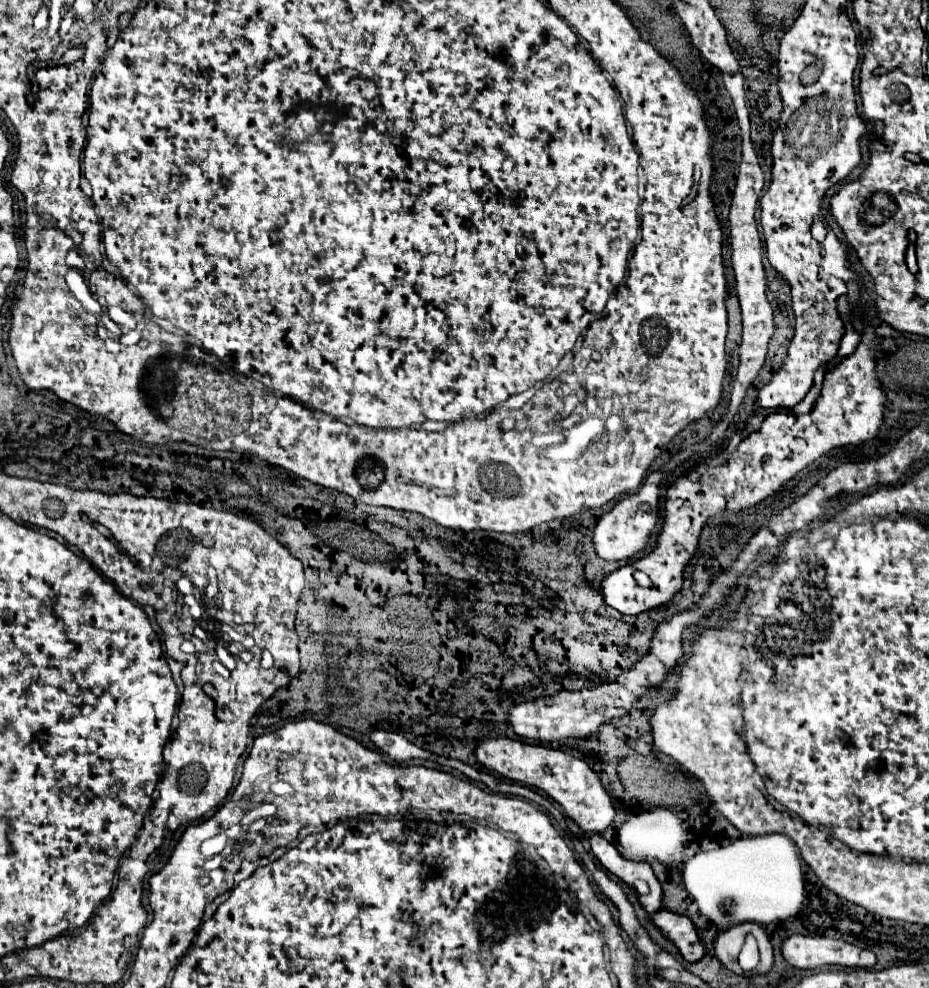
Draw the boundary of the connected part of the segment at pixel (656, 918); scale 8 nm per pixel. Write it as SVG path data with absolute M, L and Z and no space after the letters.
M660 909L652 915L652 921L680 949L682 957L688 963L696 963L706 955L706 943L698 937L698 929L688 917Z

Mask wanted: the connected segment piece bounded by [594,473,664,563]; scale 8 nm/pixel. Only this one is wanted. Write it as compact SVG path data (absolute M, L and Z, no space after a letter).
M652 473L642 489L634 495L624 497L610 513L602 515L598 519L598 525L594 529L594 547L596 553L602 559L608 561L634 561L644 553L644 549L650 543L652 533L656 531L656 525L660 521L660 509L658 509L658 497L660 497L660 485L664 483L664 473Z

